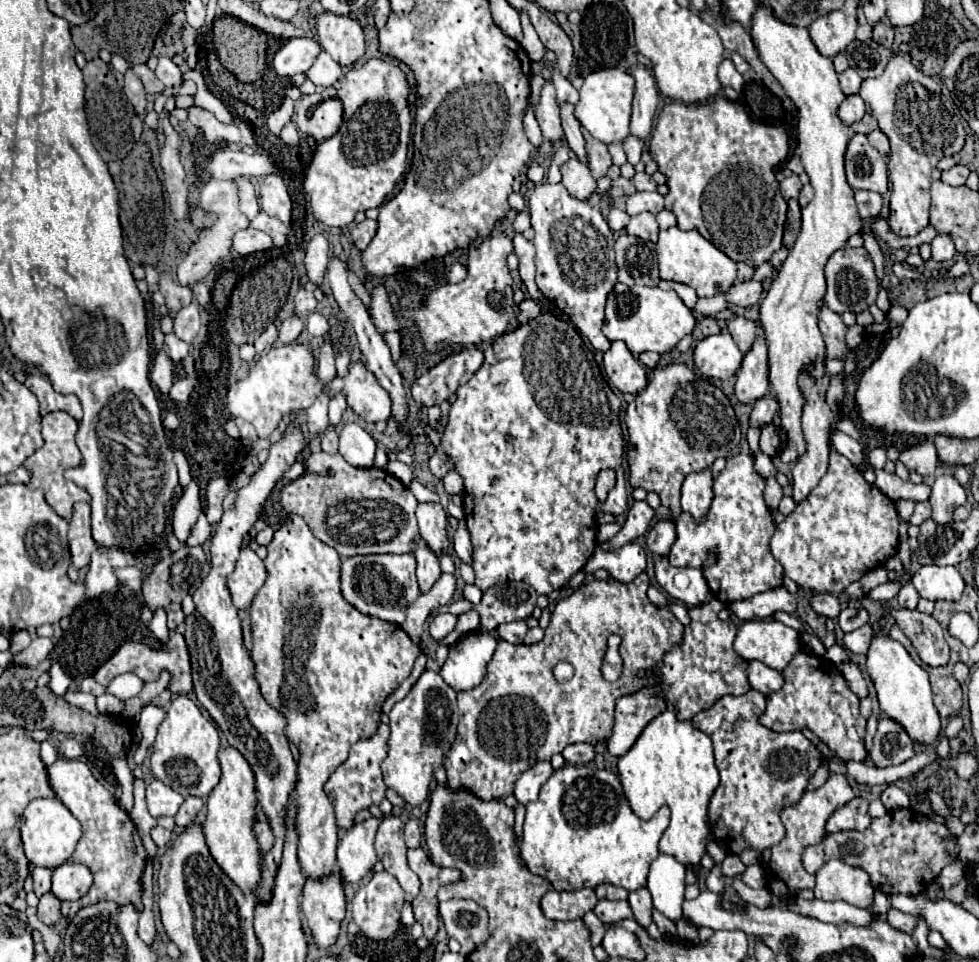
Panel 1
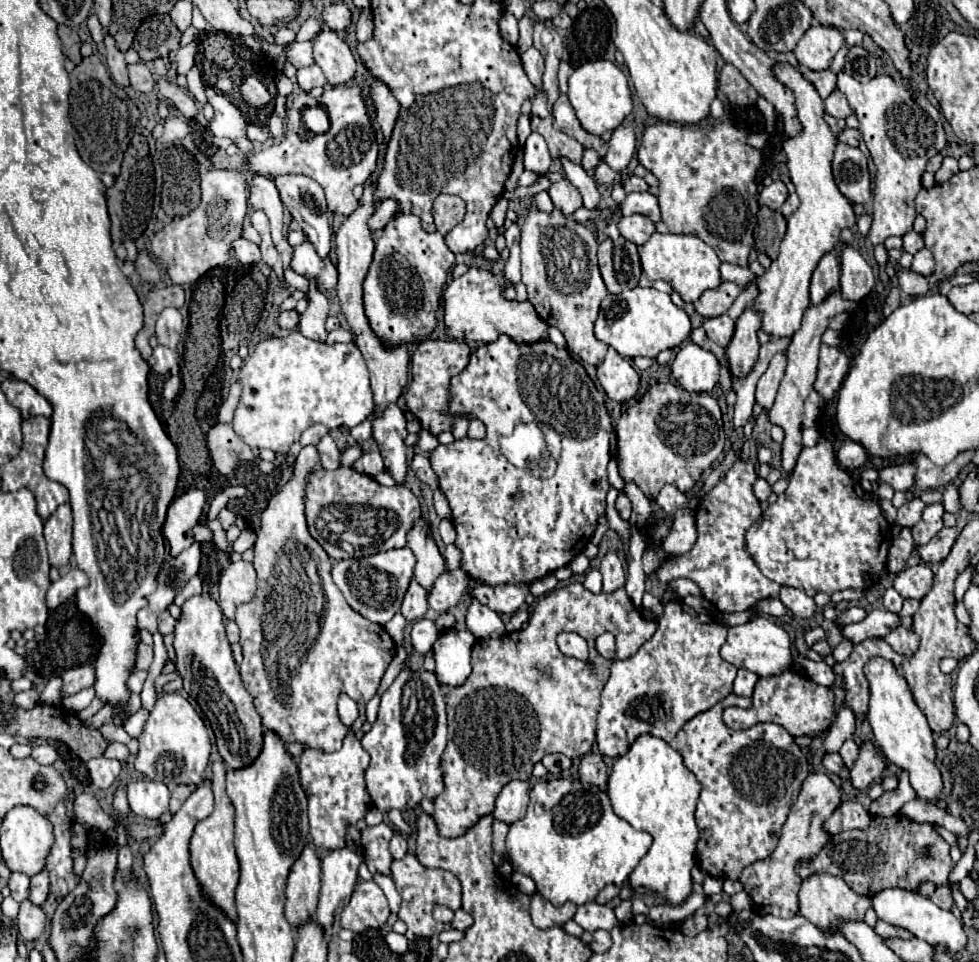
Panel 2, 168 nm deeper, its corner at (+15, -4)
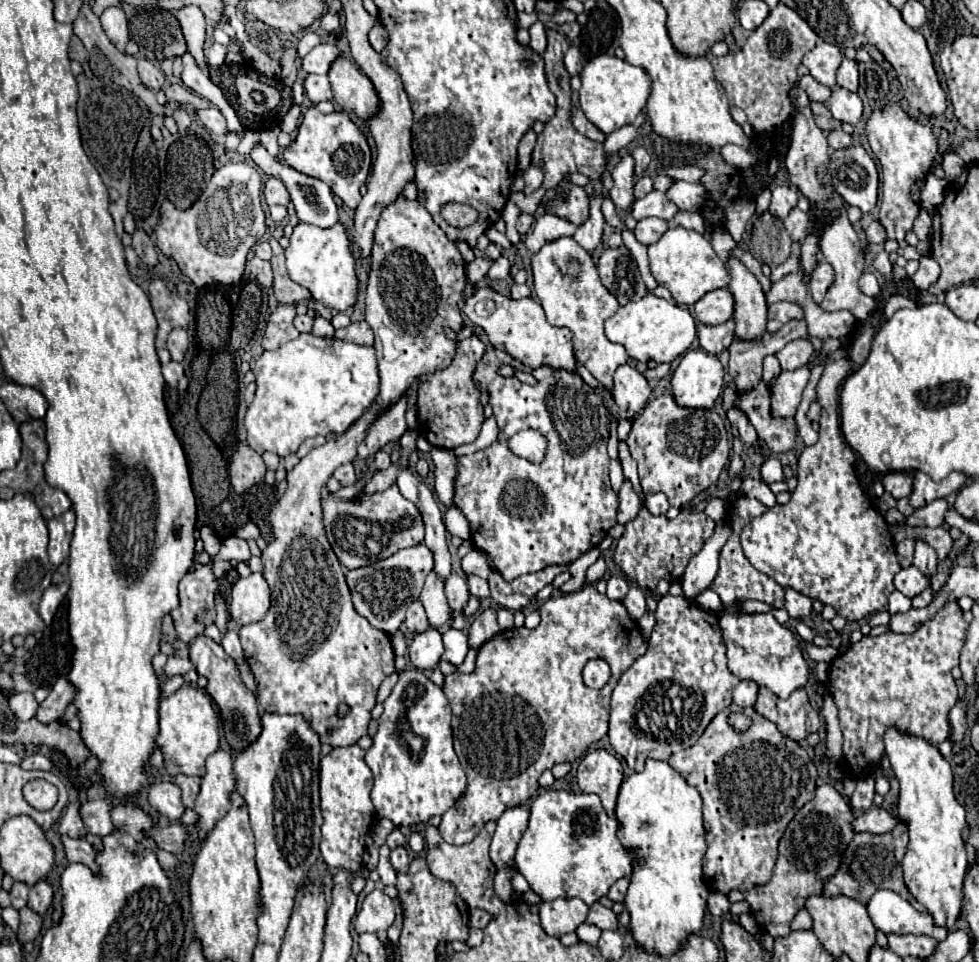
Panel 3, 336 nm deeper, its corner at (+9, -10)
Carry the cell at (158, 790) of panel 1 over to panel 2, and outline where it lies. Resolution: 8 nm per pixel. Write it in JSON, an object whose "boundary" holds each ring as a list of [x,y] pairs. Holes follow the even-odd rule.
{"boundary":[[[153,781],[129,783],[127,797],[131,811],[145,819],[157,819],[169,809],[169,789],[163,783]]]}

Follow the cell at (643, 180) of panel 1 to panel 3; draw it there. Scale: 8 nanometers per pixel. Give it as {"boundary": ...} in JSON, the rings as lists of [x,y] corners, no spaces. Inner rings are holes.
{"boundary":[[[641,177],[641,179],[637,179],[637,183],[635,183],[635,197],[637,199],[641,199],[641,197],[645,197],[649,191],[653,191],[653,179],[651,177]]]}

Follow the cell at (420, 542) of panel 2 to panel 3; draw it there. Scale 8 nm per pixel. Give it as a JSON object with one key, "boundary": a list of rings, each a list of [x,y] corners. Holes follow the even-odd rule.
{"boundary":[[[433,571],[427,575],[427,581],[423,585],[419,601],[427,613],[429,625],[433,629],[439,629],[441,625],[445,625],[451,619],[451,607],[449,607],[447,597],[445,597],[443,583],[439,581],[439,577],[435,577]]]}

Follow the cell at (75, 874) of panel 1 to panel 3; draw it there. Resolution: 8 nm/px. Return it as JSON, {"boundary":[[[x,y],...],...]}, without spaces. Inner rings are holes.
{"boundary":[[[39,881],[37,885],[33,885],[33,887],[29,889],[27,905],[29,905],[35,913],[43,915],[43,913],[49,909],[51,899],[53,899],[53,889],[51,889],[51,885],[49,885],[47,881]]]}

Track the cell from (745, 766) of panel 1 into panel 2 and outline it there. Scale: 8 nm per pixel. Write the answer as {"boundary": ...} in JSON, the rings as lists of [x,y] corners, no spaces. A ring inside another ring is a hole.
{"boundary":[[[731,693],[721,703],[713,705],[709,711],[703,711],[701,715],[689,719],[689,723],[685,723],[671,741],[671,745],[683,753],[685,767],[695,773],[695,777],[703,787],[695,811],[699,827],[699,843],[697,843],[699,869],[719,879],[739,879],[741,871],[749,863],[765,859],[773,853],[779,841],[781,827],[787,819],[787,813],[799,795],[801,783],[809,775],[809,765],[801,753],[801,747],[781,725],[757,723],[747,731],[733,731],[723,723],[721,715],[727,707],[745,707],[749,703],[751,699],[737,697],[735,693]]]}

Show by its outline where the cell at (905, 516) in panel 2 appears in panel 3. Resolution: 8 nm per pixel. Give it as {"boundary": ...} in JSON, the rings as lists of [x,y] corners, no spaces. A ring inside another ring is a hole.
{"boundary":[[[935,499],[929,505],[917,509],[913,515],[907,517],[907,525],[915,527],[941,527],[945,523],[945,513],[949,511],[949,501],[947,499]]]}

